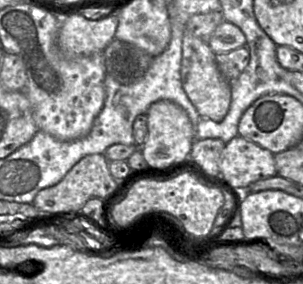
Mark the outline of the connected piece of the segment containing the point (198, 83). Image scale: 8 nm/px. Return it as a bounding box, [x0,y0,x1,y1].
[180,29,231,122]

